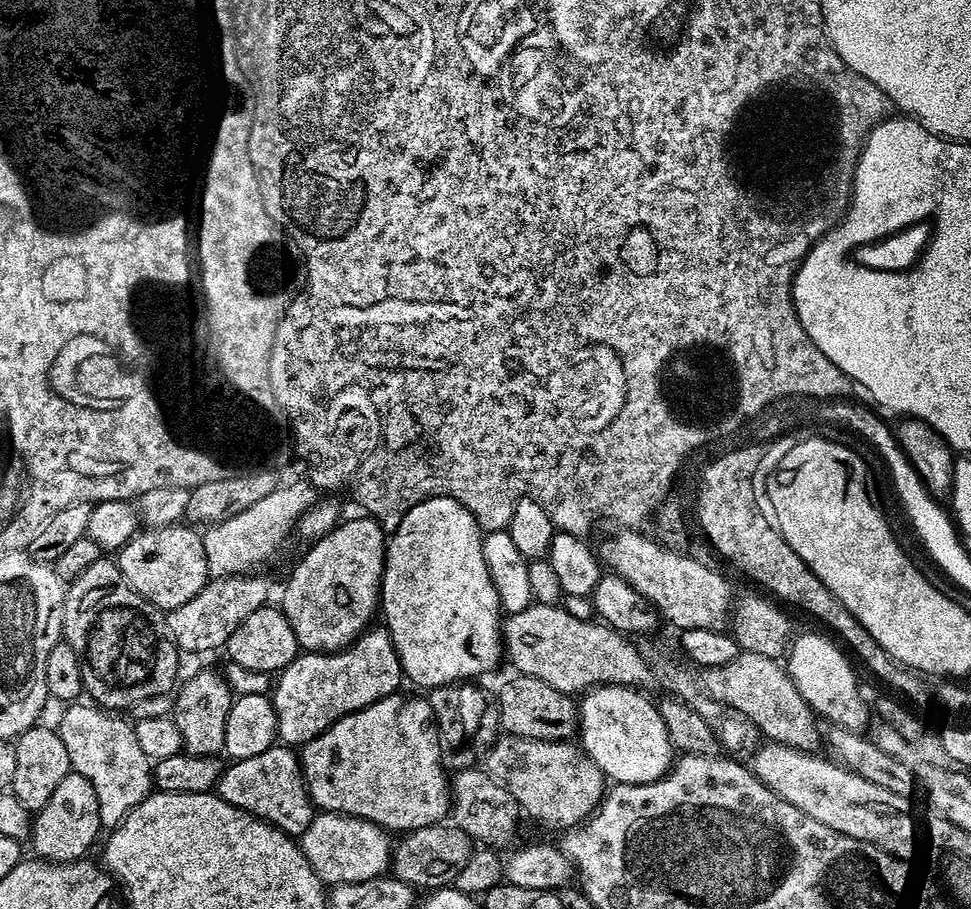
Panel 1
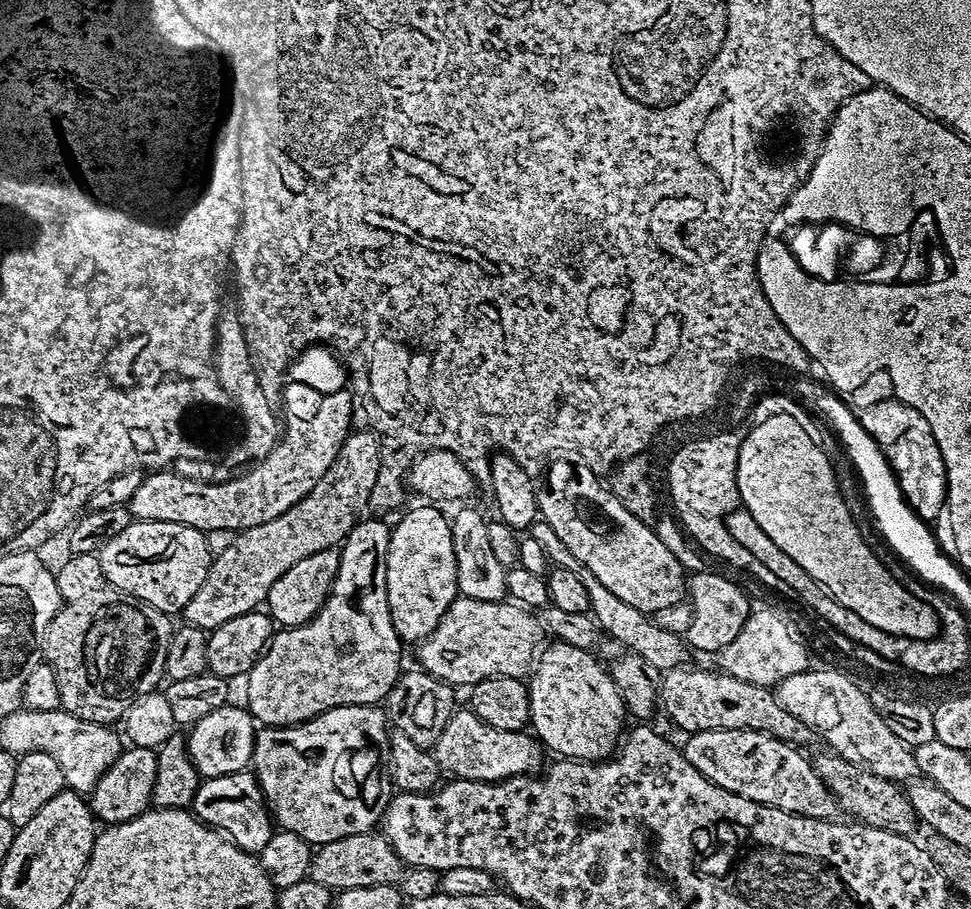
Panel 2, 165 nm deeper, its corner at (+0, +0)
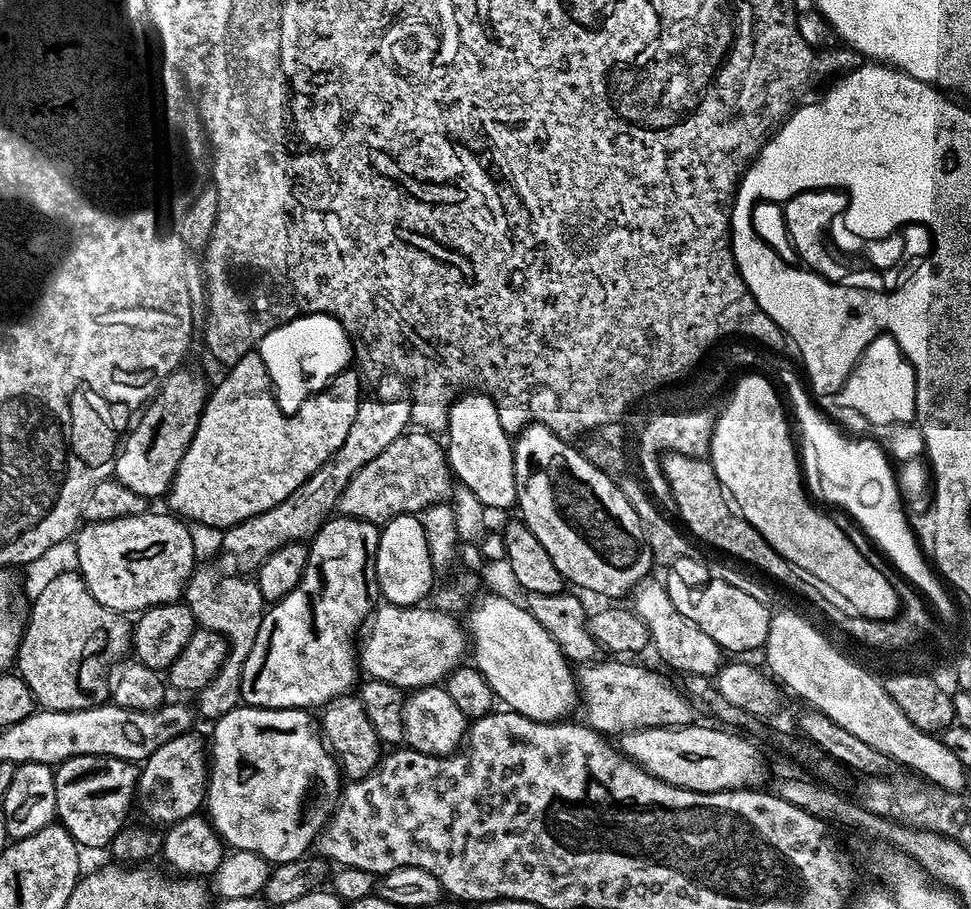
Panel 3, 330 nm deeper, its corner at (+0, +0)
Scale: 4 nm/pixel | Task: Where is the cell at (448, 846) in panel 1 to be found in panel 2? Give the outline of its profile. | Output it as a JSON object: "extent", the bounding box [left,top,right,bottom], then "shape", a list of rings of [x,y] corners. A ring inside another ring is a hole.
{"extent":[310,830,406,890],"shape":[[[373,830],[319,845],[311,857],[310,878],[331,890],[343,890],[383,884],[396,886],[404,879],[405,871],[406,865],[394,846],[379,831]]]}

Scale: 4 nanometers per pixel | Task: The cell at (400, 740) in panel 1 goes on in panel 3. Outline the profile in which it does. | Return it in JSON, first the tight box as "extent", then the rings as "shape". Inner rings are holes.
{"extent":[206,706,342,866],"shape":[[[241,706],[230,710],[230,714],[220,717],[211,725],[212,744],[210,740],[210,767],[208,770],[208,783],[206,785],[206,816],[211,821],[217,835],[229,849],[238,851],[252,851],[268,860],[272,866],[302,860],[309,855],[310,849],[315,845],[320,829],[324,826],[326,814],[331,813],[341,791],[342,773],[327,744],[324,743],[318,724],[312,720],[303,708],[250,708]]]}

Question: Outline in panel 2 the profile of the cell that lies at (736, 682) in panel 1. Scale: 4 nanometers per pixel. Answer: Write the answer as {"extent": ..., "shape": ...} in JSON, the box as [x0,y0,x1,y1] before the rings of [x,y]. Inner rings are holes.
{"extent":[577,569,686,671],"shape":[[[579,569],[577,576],[587,592],[589,611],[603,633],[608,632],[627,651],[638,653],[655,671],[672,671],[673,668],[679,667],[685,661],[683,658],[686,646],[679,635],[660,627],[657,621],[654,621],[649,615],[630,606],[622,598],[618,598],[589,571]]]}

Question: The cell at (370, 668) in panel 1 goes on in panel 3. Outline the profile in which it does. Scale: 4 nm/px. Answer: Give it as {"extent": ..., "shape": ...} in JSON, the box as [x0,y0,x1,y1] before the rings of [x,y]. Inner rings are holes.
{"extent":[240,514,381,709],"shape":[[[341,514],[327,520],[316,531],[310,541],[306,570],[298,586],[265,611],[258,626],[258,638],[254,638],[254,646],[250,646],[250,658],[246,658],[246,666],[242,666],[240,698],[247,707],[319,709],[339,696],[349,695],[357,687],[358,633],[381,599],[376,577],[379,541],[380,528],[377,525]]]}

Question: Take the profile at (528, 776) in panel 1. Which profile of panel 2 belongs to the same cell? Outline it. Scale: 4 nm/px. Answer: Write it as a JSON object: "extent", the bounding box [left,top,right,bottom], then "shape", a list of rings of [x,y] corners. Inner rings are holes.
{"extent":[434,710,546,782],"shape":[[[457,710],[453,712],[450,722],[446,722],[434,755],[441,769],[445,773],[452,772],[448,774],[453,777],[491,782],[539,773],[545,767],[546,749],[531,731],[498,730],[494,726],[486,726],[486,722],[482,722],[482,718],[470,710]]]}

